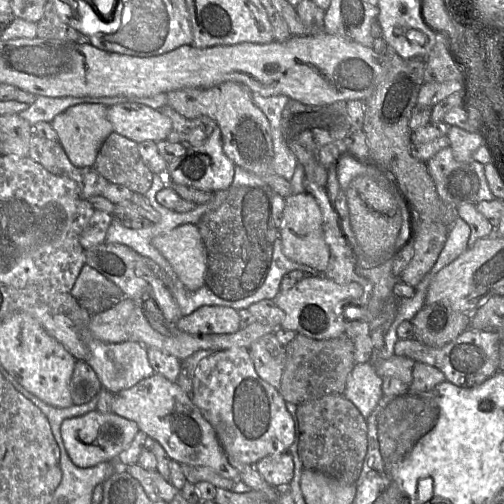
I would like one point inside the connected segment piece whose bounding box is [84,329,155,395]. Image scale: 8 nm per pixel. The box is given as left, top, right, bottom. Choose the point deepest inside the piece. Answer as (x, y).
(119, 366)

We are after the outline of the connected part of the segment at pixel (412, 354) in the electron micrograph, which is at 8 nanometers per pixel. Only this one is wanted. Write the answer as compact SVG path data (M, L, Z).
M468 328L456 339L439 348L424 345L416 339L399 339L394 346L394 354L434 366L444 373L447 381L462 388L470 388L482 384L499 370L500 345L499 333Z

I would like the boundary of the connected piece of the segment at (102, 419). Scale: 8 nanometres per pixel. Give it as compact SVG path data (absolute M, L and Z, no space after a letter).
M98 410L67 418L61 424L61 438L66 452L79 468L90 468L117 458L131 444L138 431L138 425L134 421L113 412L101 413Z

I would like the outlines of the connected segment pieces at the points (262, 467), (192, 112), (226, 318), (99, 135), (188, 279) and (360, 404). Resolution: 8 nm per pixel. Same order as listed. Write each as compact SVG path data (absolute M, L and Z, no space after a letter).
M289 451L262 458L255 464L262 478L278 490L287 487L293 478L293 458Z
M227 81L209 88L182 88L167 93L167 104L188 119L208 116L219 126L223 150L234 162L263 178L275 193L284 198L293 193L290 181L270 169L273 145L270 125L263 111L254 104L252 92L243 84Z
M206 305L182 316L177 327L189 334L231 334L240 330L240 315L231 307Z
M76 104L55 116L50 122L57 132L57 141L75 166L93 167L103 142L114 131L111 122L107 118L107 110L108 107L103 104Z
M187 223L152 239L179 280L190 291L205 285L207 253L197 224Z
M370 362L357 363L349 374L343 396L351 401L367 420L381 398L383 380Z

